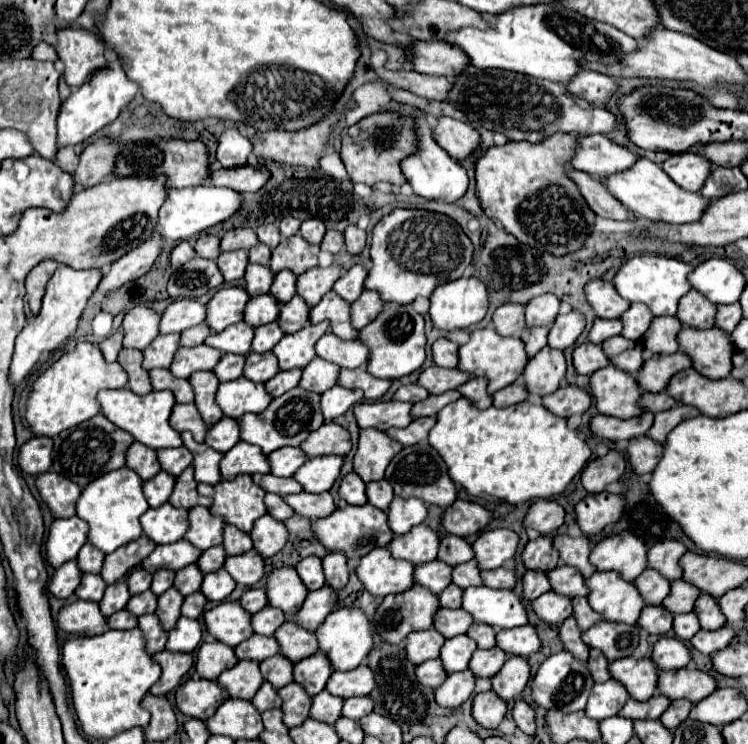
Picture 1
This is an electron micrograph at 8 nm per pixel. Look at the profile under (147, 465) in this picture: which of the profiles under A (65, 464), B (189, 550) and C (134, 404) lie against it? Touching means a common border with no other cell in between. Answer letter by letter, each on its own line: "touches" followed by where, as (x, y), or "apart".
A: touches (127, 451)
B: apart
C: touches (145, 444)

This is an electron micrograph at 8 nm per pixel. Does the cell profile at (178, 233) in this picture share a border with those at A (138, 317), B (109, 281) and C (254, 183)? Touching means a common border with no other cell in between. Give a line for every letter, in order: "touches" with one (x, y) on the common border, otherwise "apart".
A: apart
B: touches (158, 235)
C: touches (223, 186)

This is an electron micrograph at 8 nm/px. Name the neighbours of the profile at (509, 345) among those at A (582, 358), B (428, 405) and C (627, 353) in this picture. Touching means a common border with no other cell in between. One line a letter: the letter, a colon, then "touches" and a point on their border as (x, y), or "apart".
A: apart
B: apart
C: apart

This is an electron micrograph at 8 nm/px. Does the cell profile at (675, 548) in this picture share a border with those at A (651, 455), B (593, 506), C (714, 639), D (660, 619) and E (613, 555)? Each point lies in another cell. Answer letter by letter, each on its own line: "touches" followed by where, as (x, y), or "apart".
A: apart
B: apart
C: apart
D: apart
E: touches (647, 557)

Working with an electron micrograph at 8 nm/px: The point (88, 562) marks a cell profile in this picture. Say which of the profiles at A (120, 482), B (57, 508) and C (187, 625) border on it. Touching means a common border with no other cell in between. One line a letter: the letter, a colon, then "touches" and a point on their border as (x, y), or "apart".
A: touches (97, 546)
B: apart
C: apart

